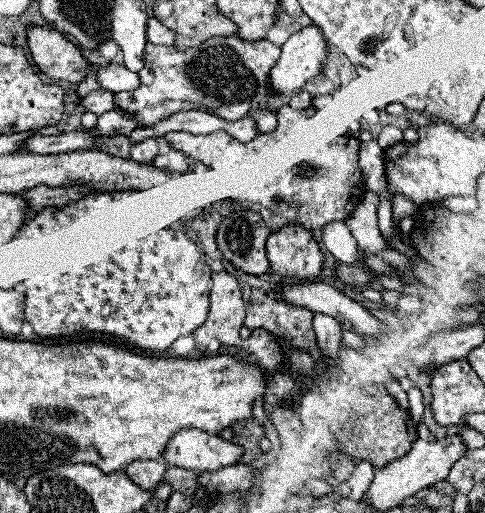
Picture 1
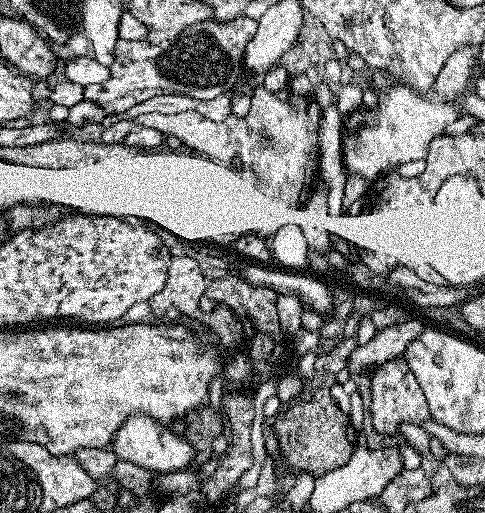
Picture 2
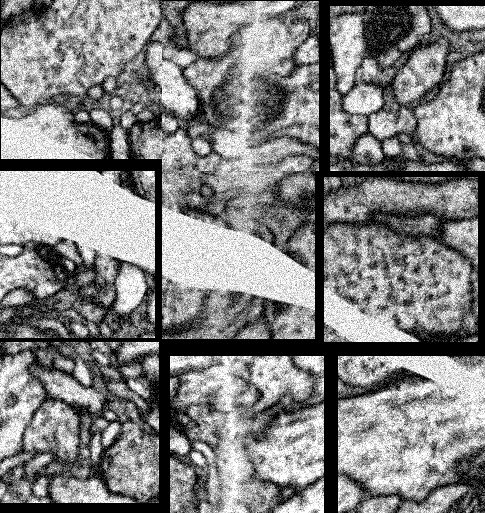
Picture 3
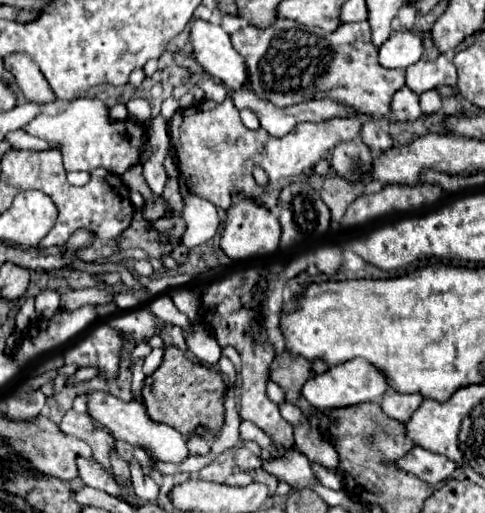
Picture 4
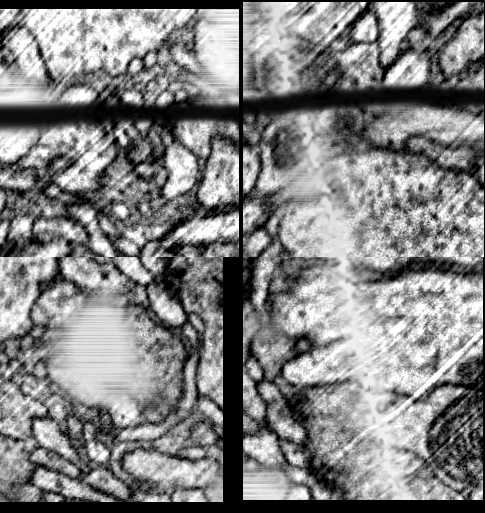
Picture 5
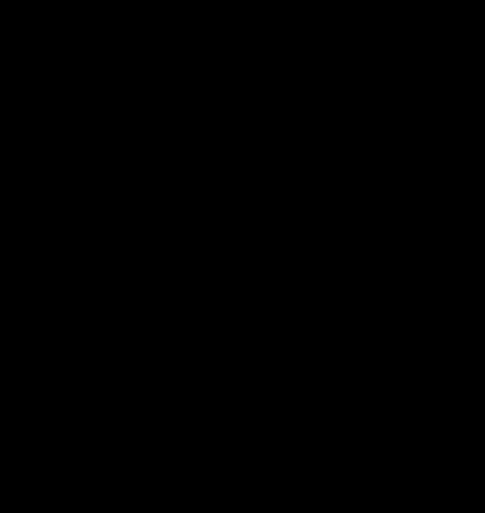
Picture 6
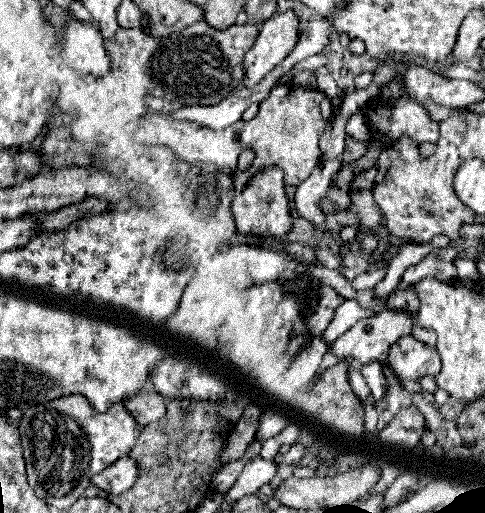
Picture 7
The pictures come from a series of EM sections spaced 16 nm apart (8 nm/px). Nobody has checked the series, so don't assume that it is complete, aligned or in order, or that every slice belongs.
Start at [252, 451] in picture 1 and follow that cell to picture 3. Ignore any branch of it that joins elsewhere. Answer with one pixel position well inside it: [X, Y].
[260, 497]

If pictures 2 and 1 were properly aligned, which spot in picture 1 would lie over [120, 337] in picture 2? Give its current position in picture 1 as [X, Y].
[165, 369]

